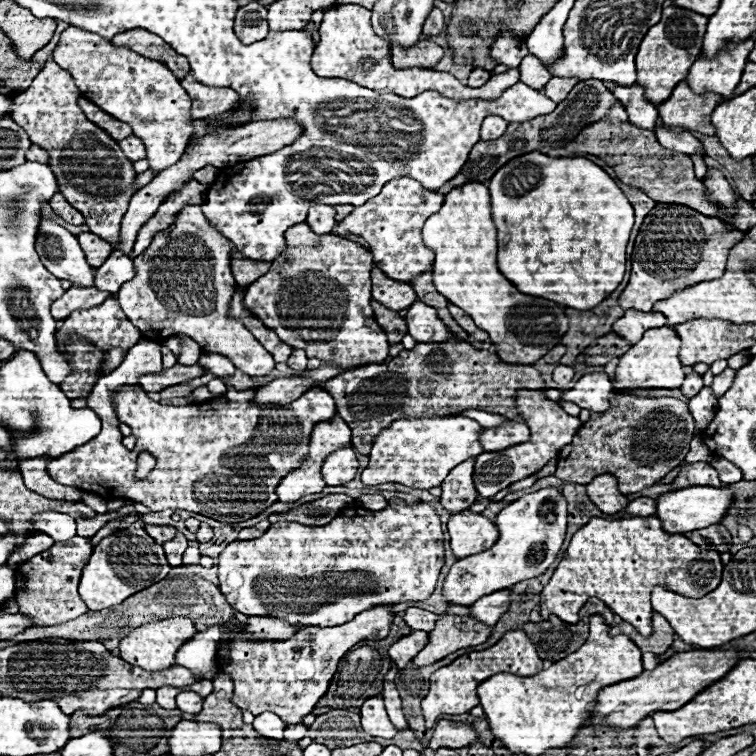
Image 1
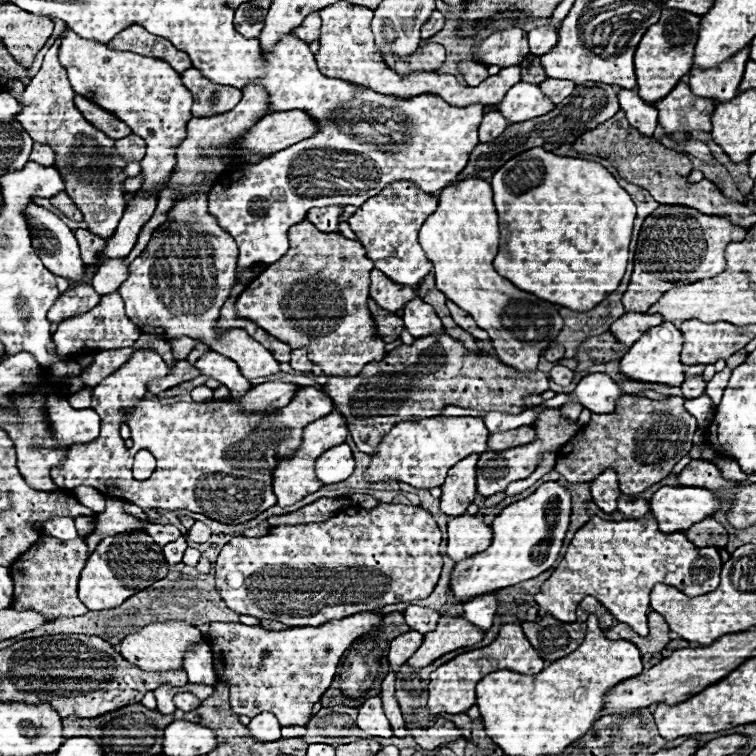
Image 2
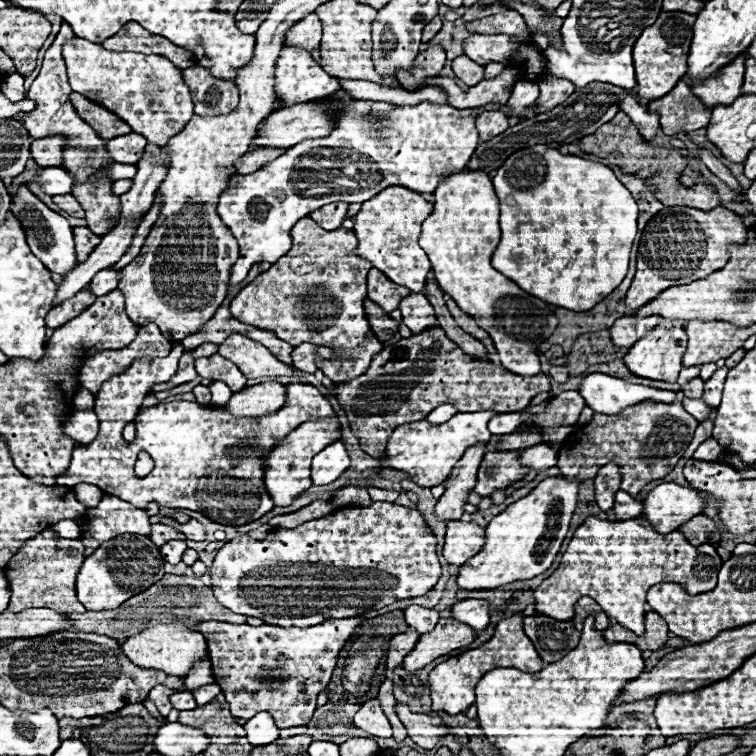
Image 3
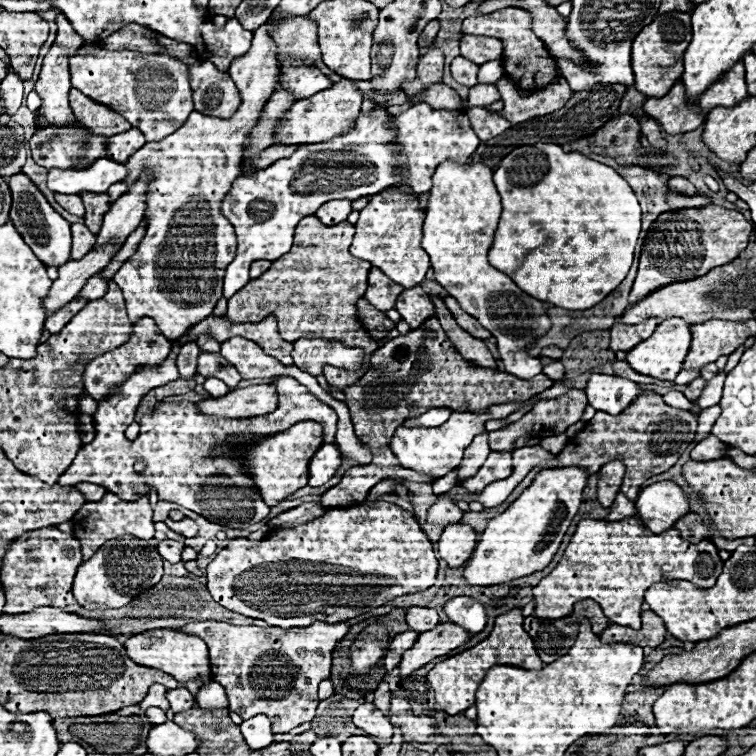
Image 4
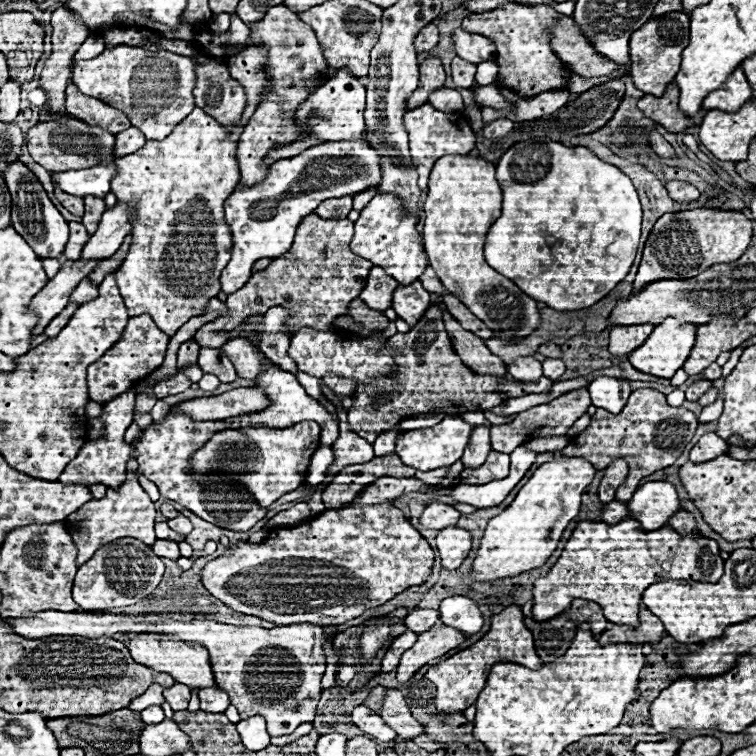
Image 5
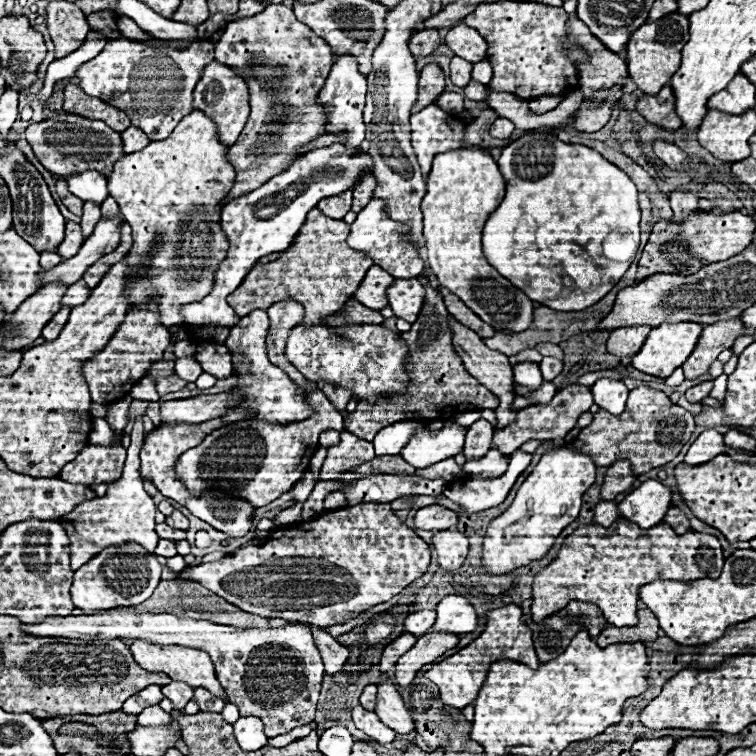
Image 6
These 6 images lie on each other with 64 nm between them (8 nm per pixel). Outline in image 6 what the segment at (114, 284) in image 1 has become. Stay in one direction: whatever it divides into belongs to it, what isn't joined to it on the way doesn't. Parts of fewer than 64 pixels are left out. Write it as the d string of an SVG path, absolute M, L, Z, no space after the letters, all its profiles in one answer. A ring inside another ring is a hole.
M78 280L76 284L68 286L68 290L66 290L66 296L62 298L62 306L78 306L78 304L86 302L90 294L92 294L92 290L86 286L86 282Z

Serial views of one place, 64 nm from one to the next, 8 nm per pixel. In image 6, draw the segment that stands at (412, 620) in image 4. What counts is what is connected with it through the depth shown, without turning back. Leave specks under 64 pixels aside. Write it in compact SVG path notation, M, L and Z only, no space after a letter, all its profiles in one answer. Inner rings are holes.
M418 610L418 612L408 614L408 618L404 620L404 628L406 632L420 636L420 634L426 634L434 626L434 622L436 622L434 610Z

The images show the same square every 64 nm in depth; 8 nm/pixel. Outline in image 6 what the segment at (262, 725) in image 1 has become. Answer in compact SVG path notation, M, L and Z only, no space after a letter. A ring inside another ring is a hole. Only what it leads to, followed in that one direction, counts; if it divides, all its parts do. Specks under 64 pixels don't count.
M256 716L240 718L234 724L234 736L236 736L240 748L248 750L248 752L260 750L268 744L268 736L264 734L264 722Z

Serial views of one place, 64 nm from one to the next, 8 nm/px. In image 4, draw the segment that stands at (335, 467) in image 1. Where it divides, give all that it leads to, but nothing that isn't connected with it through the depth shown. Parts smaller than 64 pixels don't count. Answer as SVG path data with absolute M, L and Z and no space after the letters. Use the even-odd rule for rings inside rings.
M336 442L320 446L320 450L314 454L310 462L310 486L322 486L326 484L332 476L338 474L342 466L342 452Z

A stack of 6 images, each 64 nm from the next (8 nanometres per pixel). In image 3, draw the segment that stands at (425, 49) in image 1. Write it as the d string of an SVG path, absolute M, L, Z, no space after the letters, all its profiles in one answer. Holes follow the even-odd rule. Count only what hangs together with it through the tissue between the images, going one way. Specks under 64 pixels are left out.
M428 46L426 50L422 50L416 56L412 68L410 70L398 70L396 78L398 78L398 82L404 88L414 88L420 82L424 82L424 78L438 76L442 66L444 66L444 62L446 62L444 48L440 48L440 46Z

